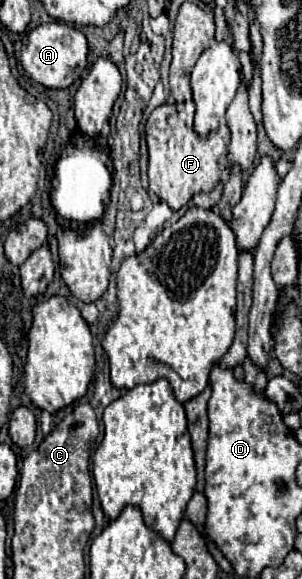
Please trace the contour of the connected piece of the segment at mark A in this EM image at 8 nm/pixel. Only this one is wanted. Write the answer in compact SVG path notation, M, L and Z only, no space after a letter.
M63 22L39 24L27 34L27 42L21 50L21 64L35 82L57 90L69 88L87 66L87 38L81 30Z

